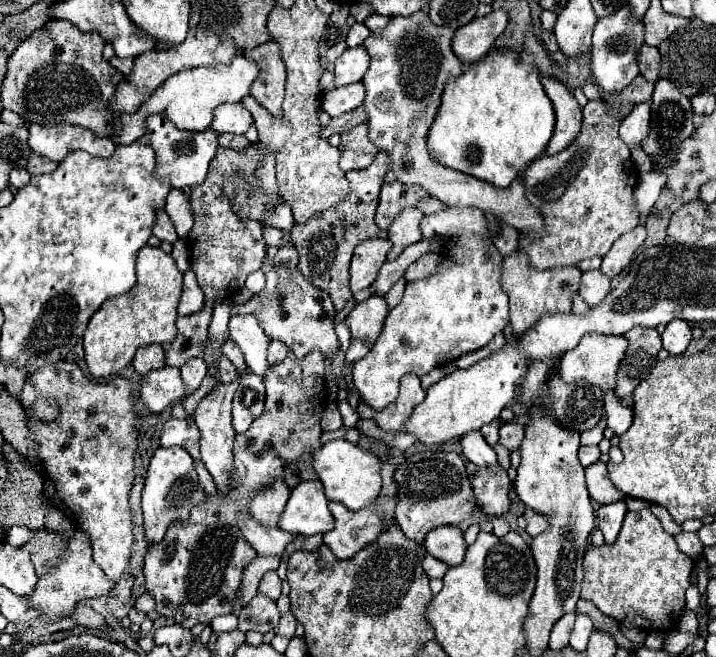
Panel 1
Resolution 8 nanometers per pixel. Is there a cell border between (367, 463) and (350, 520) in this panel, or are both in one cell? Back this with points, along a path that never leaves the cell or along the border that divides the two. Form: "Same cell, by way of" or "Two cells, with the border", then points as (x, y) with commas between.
Two cells, with the border (329, 502), (339, 501), (348, 509), (354, 511), (359, 511), (374, 503), (380, 494), (383, 483), (381, 478), (383, 460), (381, 456)

